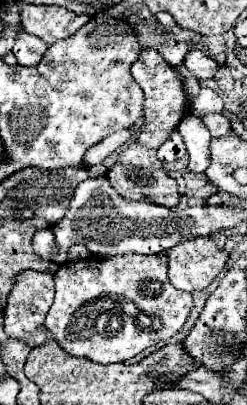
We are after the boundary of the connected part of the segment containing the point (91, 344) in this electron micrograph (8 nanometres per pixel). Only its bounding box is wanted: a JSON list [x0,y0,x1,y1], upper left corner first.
[44,254,194,364]

